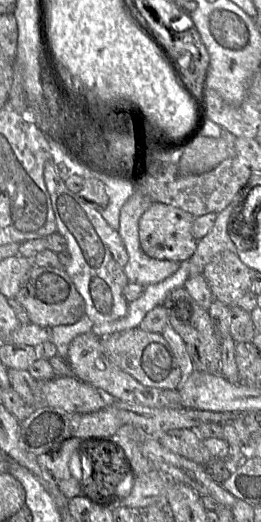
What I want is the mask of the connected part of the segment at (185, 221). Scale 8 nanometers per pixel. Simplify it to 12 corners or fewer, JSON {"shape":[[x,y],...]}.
{"shape":[[154,202],[139,219],[142,250],[183,262],[196,251],[195,217]]}

